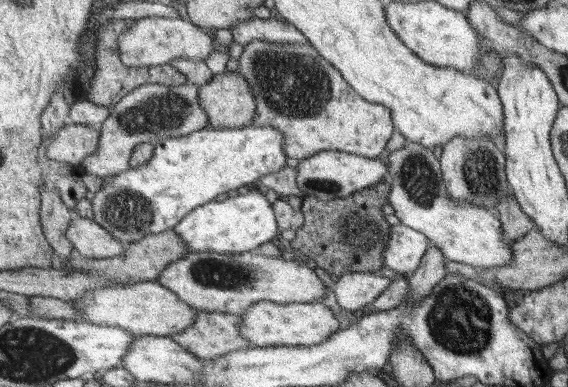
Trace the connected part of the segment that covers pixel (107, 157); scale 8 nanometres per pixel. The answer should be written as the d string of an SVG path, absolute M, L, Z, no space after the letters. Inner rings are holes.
M185 83L166 86L163 84L143 84L137 86L111 107L109 117L100 127L99 147L95 153L85 158L77 166L80 172L107 178L131 168L130 158L140 143L155 144L161 139L174 138L180 142L182 136L208 127L210 117L200 103L200 86Z

